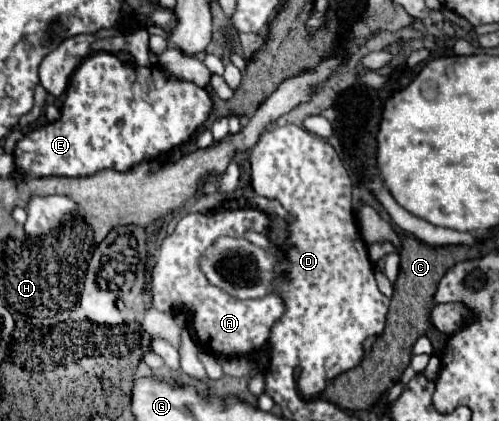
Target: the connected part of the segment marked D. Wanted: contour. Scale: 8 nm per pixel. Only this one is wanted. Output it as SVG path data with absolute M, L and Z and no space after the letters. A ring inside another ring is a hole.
M286 124L266 130L256 146L250 150L250 164L252 164L252 188L258 196L276 198L280 204L296 216L296 220L290 224L290 240L286 242L286 256L280 260L276 256L266 254L262 248L256 248L246 238L218 238L200 260L200 268L206 274L206 278L226 290L228 294L236 298L260 298L272 286L276 286L278 294L286 302L284 316L274 324L269 343L272 347L270 366L272 362L296 362L299 365L300 375L296 379L294 372L292 378L296 380L298 390L304 398L316 398L324 390L324 386L338 376L340 372L346 372L360 364L362 360L362 342L368 336L378 336L384 330L386 312L390 300L382 296L382 292L376 286L374 280L374 268L368 258L368 246L364 244L354 214L352 214L352 182L350 176L338 156L338 152L330 146L328 140L310 134L302 126ZM236 266L248 266L252 280L242 278L230 278L232 268ZM274 270L280 270L282 276L274 278Z

